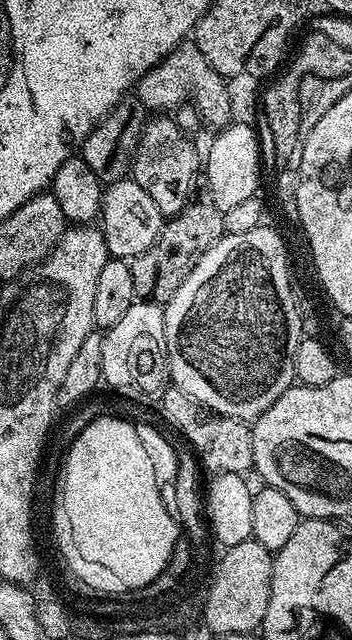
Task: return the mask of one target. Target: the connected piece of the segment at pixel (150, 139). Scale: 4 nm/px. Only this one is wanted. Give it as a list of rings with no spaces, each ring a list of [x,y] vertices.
[[[154,115],[150,122],[145,122],[140,136],[137,138],[138,150],[131,163],[132,180],[140,183],[148,195],[152,195],[152,203],[160,207],[163,218],[176,216],[181,209],[190,204],[194,189],[194,176],[200,173],[200,149],[193,145],[191,134],[180,131],[173,116]]]

